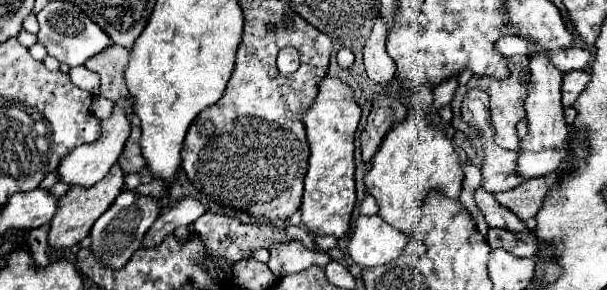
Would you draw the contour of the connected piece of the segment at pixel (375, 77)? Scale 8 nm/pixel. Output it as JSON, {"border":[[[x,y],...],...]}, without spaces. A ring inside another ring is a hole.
{"border":[[[379,17],[371,35],[367,37],[367,43],[363,49],[363,63],[371,81],[389,85],[395,75],[395,61],[385,51],[385,37],[387,37],[387,31]]]}

